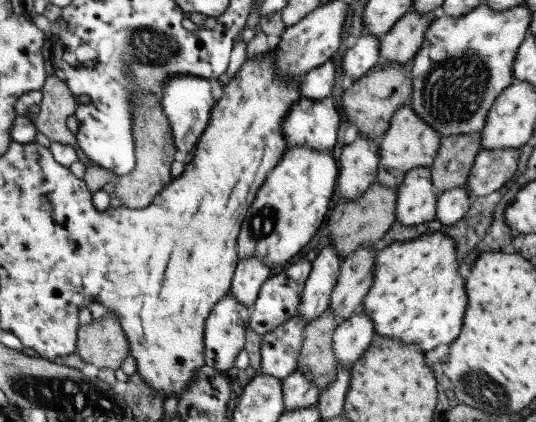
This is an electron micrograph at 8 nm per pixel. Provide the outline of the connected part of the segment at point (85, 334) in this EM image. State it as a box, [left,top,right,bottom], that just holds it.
[75,311,129,372]

